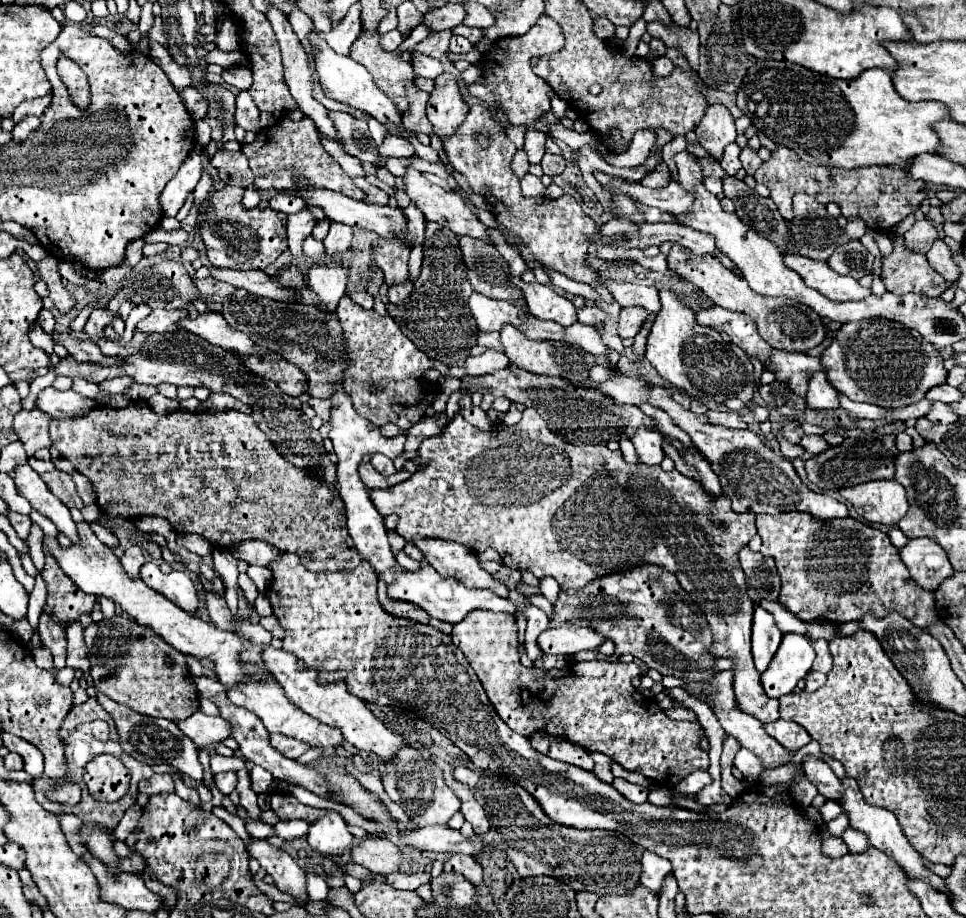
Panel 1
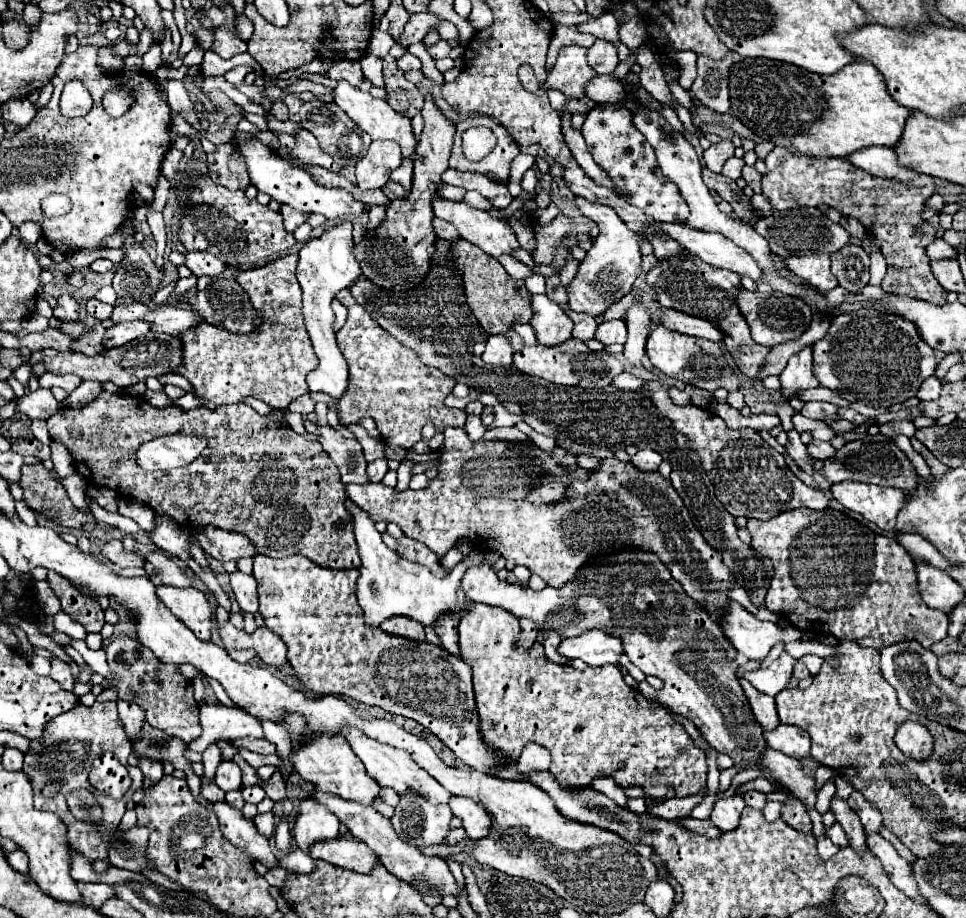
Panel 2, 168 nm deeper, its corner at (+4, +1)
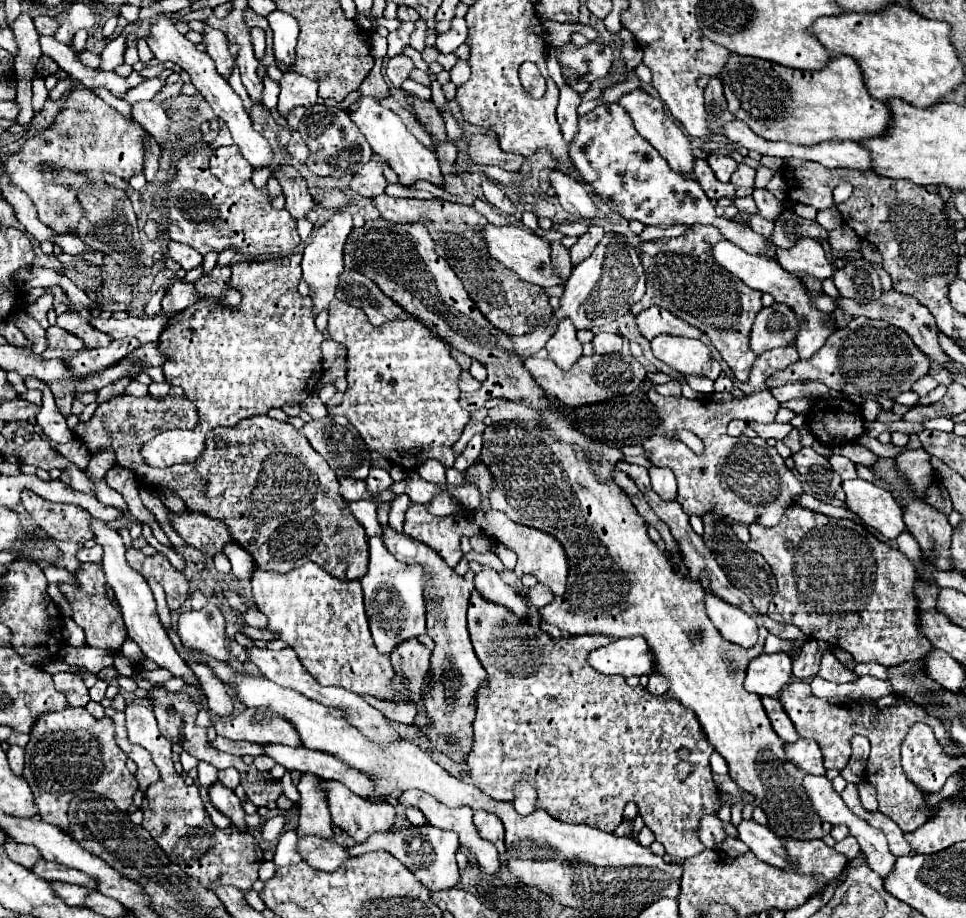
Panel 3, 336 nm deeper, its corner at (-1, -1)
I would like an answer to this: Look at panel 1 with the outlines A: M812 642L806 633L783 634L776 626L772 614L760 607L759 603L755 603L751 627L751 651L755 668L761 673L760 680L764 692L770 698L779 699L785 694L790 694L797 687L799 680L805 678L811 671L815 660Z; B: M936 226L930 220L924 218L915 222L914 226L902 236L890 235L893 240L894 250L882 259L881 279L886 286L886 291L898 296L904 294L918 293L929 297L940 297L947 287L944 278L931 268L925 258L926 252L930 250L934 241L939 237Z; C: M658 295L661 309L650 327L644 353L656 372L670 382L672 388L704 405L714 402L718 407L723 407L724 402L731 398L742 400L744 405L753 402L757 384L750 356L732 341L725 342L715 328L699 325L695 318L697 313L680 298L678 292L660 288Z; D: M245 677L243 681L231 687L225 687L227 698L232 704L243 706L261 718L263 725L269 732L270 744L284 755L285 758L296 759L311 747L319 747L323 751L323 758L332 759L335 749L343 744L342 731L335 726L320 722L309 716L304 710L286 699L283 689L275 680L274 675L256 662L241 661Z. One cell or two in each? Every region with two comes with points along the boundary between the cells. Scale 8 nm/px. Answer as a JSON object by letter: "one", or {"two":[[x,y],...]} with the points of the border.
{"A":{"two":[[783,634],[777,650],[761,673]]},"B":{"two":[[902,236],[902,243],[907,248],[924,255]]},"C":"one","D":{"two":[[269,733],[278,732],[289,737],[296,737],[311,746]]}}

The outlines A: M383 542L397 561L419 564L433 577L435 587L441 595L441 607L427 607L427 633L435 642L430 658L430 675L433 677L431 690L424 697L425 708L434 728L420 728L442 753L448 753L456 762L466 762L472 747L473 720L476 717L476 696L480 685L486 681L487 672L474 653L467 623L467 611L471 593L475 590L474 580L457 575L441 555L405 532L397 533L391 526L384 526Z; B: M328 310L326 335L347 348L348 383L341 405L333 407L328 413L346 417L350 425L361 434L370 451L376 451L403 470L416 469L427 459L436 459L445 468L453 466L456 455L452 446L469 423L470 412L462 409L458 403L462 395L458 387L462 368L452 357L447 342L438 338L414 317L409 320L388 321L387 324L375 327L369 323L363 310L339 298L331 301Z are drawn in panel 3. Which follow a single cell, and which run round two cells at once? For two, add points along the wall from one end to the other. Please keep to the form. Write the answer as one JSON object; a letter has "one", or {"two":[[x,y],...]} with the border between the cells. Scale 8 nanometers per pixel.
{"A":"one","B":"one"}

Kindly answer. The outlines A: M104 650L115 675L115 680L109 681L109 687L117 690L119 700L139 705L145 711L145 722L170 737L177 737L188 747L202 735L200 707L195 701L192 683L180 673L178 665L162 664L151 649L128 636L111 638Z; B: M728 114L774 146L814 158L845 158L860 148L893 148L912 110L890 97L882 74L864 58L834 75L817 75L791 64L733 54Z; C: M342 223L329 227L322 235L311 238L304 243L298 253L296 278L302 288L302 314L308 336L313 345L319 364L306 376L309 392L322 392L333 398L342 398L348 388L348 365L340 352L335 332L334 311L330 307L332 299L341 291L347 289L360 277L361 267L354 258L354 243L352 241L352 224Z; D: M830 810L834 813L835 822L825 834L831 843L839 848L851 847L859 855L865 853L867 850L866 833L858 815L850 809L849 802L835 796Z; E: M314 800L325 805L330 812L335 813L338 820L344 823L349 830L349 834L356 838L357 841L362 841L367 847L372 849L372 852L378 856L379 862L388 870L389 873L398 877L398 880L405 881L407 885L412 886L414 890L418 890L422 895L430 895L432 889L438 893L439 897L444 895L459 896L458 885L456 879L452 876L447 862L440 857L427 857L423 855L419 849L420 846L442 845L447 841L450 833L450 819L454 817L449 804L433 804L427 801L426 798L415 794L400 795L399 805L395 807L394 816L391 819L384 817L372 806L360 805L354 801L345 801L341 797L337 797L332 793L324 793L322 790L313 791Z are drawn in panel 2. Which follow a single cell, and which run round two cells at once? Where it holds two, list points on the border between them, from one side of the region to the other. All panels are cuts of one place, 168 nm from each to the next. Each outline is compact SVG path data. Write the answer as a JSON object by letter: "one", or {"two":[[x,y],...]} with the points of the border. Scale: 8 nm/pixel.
{"A":"one","B":"one","C":"one","D":{"two":[[835,822],[843,828],[847,838],[847,845]]},"E":{"two":[[391,819],[390,824],[397,835],[418,847]]}}

